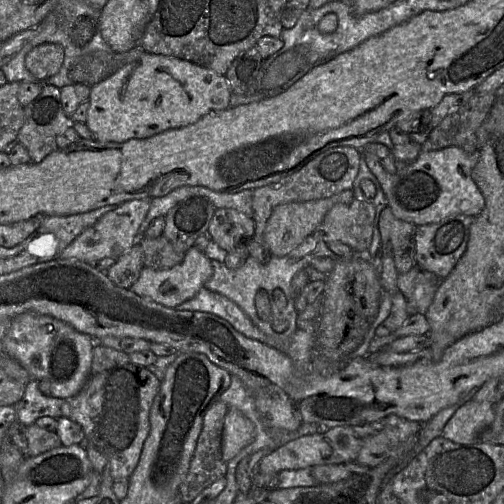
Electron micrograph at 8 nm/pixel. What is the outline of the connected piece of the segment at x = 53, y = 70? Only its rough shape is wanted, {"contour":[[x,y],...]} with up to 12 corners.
{"contour":[[43,43],[25,57],[39,81],[57,74],[64,59],[58,44]]}

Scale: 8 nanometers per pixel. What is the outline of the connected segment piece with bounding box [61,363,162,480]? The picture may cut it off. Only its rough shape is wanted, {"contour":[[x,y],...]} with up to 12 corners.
{"contour":[[128,363],[91,375],[61,407],[128,480],[161,383]]}

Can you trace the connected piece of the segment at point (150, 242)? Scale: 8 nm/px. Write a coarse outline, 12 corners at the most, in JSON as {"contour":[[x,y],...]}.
{"contour":[[163,235],[142,237],[144,266],[155,270],[180,264],[178,252]]}

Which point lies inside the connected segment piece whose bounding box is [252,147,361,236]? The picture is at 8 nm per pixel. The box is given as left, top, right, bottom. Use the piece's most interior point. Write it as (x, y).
(334, 171)

